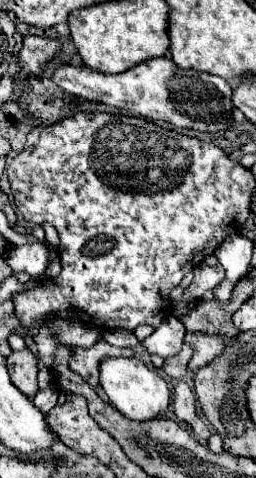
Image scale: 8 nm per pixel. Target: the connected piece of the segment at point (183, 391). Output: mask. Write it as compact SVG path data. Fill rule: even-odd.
M175 385L171 399L173 399L171 405L173 405L175 415L181 421L187 421L193 427L193 433L201 441L207 441L209 439L209 429L207 429L207 425L195 413L195 395L193 395L193 391L187 385Z

